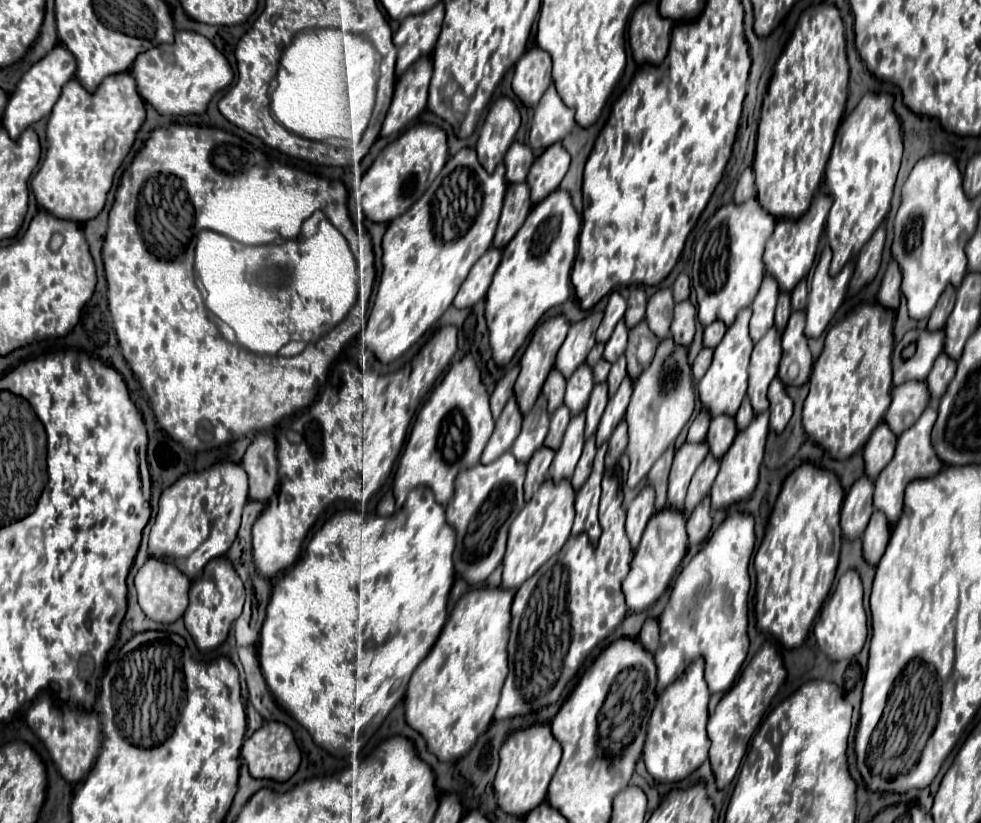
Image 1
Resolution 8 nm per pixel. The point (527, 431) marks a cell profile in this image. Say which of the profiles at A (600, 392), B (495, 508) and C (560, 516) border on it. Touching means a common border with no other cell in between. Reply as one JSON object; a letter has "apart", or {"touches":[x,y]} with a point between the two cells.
{"A":"apart","B":{"touches":[516,458]},"C":"apart"}

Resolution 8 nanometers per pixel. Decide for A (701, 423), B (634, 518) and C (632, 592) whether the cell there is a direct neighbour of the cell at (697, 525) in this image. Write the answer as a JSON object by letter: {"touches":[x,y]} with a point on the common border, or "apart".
{"A":"apart","B":"apart","C":{"touches":[687,533]}}

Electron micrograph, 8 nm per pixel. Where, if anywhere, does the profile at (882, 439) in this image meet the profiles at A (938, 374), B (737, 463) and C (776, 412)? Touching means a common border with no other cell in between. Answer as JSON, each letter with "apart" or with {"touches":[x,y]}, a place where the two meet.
{"A":"apart","B":"apart","C":"apart"}

